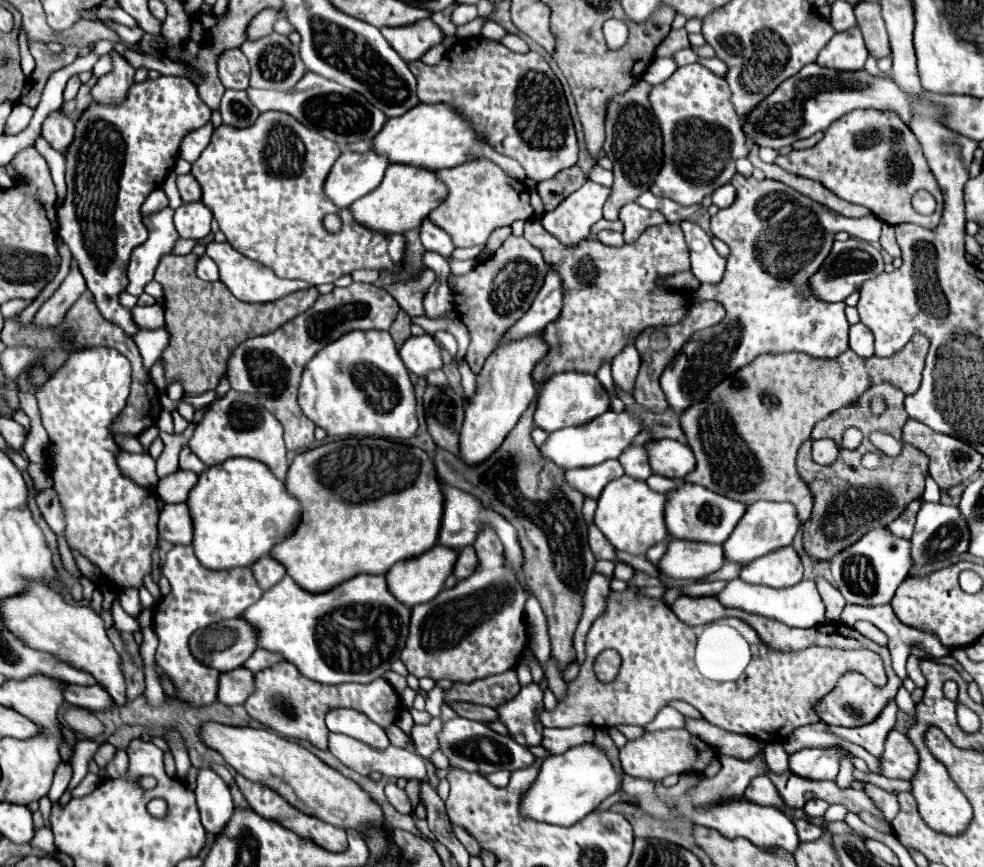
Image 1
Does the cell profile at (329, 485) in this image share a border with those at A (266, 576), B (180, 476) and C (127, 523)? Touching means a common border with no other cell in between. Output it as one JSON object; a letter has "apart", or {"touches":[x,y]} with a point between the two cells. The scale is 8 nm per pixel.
{"A":{"touches":[278,562]},"B":"apart","C":"apart"}

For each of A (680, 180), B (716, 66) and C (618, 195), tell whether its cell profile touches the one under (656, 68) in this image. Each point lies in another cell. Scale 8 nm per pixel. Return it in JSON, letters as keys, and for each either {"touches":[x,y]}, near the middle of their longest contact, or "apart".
{"A":{"touches":[666,79]},"B":"apart","C":{"touches":[647,81]}}

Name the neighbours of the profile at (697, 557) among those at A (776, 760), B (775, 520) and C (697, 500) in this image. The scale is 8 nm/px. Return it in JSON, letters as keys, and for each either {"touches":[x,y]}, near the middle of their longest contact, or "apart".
{"A":"apart","B":{"touches":[723,552]},"C":{"touches":[697,541]}}

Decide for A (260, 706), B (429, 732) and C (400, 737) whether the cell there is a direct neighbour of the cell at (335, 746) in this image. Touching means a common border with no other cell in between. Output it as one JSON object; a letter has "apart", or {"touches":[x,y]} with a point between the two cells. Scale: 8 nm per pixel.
{"A":{"touches":[328,741]},"B":{"touches":[422,755]},"C":{"touches":[397,747]}}

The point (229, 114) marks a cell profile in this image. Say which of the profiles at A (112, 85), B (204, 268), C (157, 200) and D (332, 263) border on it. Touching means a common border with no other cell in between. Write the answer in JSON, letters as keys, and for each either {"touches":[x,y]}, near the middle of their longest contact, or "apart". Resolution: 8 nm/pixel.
{"A":"apart","B":"apart","C":"apart","D":{"touches":[241,126]}}

